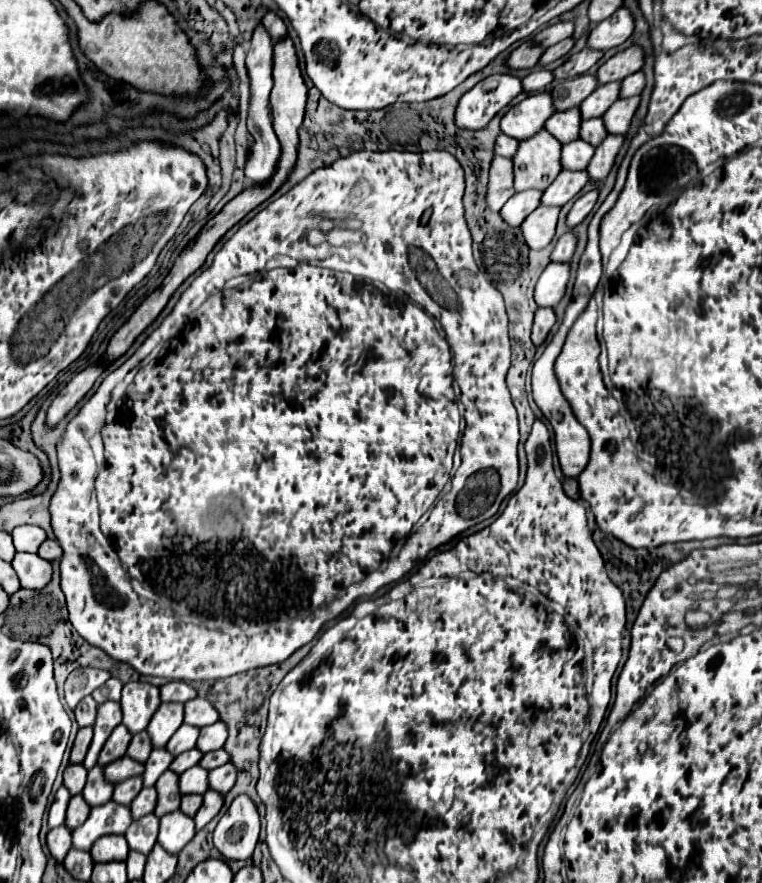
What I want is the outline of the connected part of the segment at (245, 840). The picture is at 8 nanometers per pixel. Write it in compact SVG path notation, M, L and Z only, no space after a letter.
M240 794L232 800L214 830L214 846L226 860L248 860L260 834L260 814L254 800Z

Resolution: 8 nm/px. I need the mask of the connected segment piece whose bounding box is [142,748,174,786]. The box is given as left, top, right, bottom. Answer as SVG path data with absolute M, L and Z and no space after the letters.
M154 748L148 762L144 764L146 766L146 772L142 774L144 786L154 786L156 780L170 768L172 760L174 760L174 756L168 754L166 748Z

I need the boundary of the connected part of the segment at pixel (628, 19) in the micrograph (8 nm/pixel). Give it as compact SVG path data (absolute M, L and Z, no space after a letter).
M620 8L612 18L596 24L588 38L588 46L596 50L610 50L624 44L634 34L634 18L628 8Z

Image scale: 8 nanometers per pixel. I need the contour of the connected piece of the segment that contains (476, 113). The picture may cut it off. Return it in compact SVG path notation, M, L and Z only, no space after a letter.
M494 74L478 82L468 94L462 96L456 110L456 126L484 128L502 108L506 108L520 92L522 78L512 74Z

